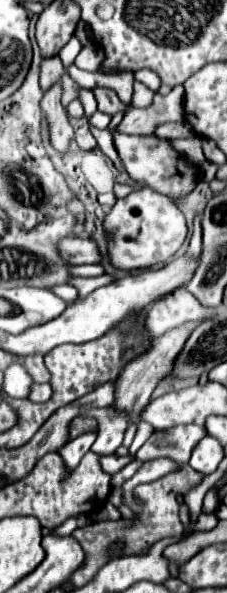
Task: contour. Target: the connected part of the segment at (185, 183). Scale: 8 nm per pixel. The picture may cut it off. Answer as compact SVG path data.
M115 112L111 122L109 122L109 132L113 134L113 144L119 152L119 158L127 170L127 174L135 180L135 182L143 182L149 188L169 196L169 198L179 198L187 192L191 192L197 184L197 168L193 164L189 164L183 156L179 156L167 140L159 140L157 136L129 136L129 134L121 134L117 130L119 122L121 122L123 112Z

